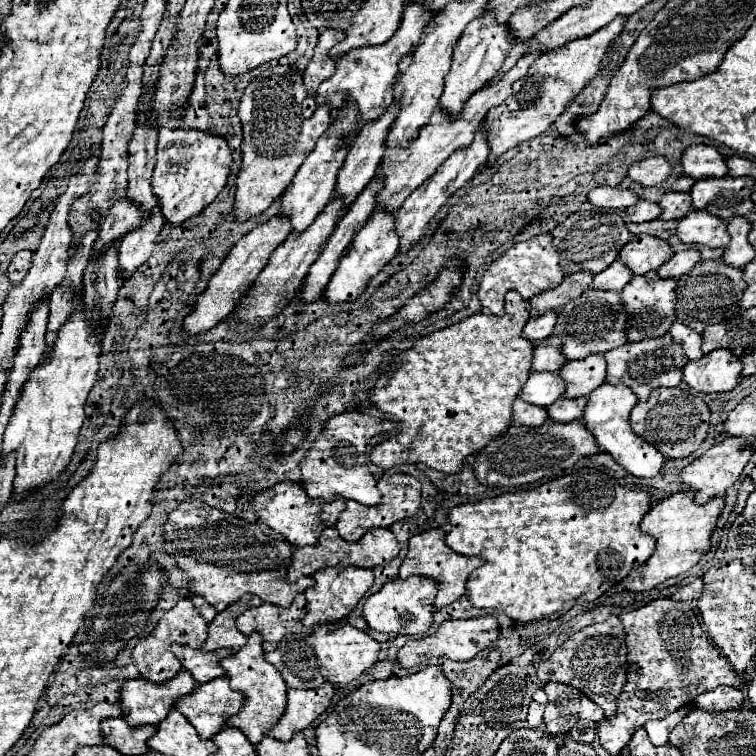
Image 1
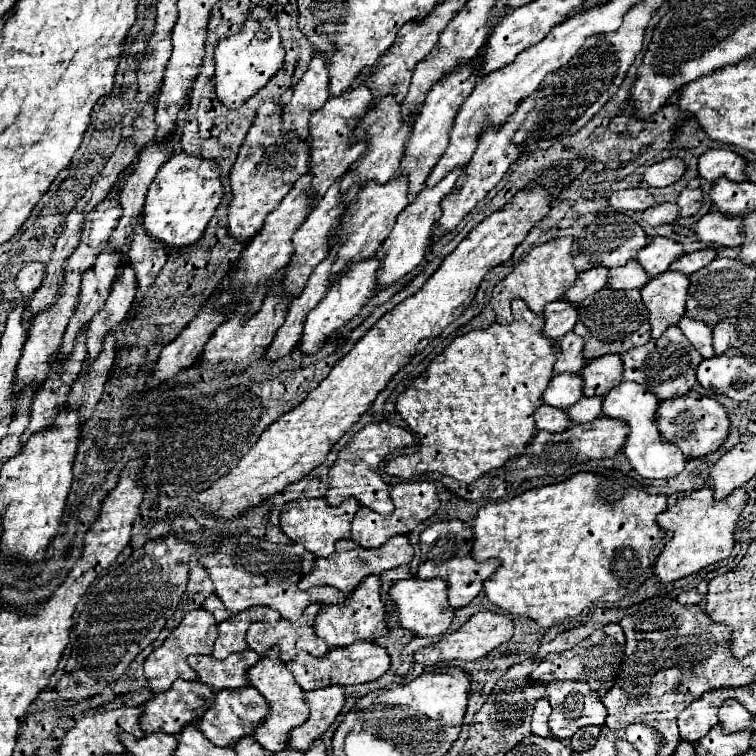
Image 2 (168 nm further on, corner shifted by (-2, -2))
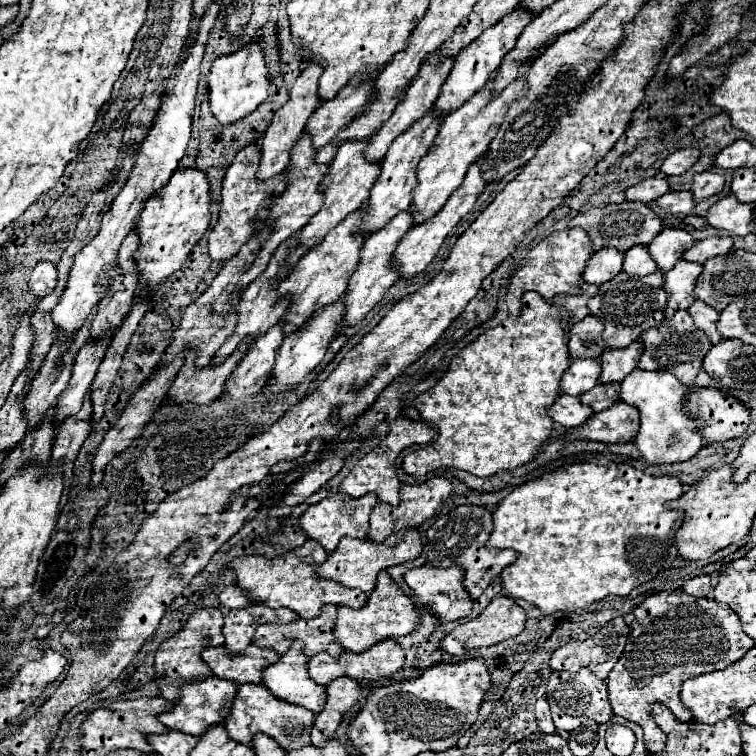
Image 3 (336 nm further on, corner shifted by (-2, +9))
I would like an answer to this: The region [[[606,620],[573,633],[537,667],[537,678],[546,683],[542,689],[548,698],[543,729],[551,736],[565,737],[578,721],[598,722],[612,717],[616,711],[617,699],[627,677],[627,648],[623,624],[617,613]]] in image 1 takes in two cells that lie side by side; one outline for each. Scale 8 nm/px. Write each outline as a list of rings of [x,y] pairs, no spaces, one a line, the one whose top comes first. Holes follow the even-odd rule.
[[[617,613],[606,620],[573,633],[559,649],[553,651],[553,655],[538,665],[536,674],[543,683],[566,683],[579,689],[602,707],[606,718],[610,718],[616,711],[617,699],[626,682],[627,648],[623,624]]]
[[[550,682],[542,689],[548,698],[543,729],[551,736],[567,736],[572,727],[583,719],[598,722],[606,718],[602,707],[571,685]]]

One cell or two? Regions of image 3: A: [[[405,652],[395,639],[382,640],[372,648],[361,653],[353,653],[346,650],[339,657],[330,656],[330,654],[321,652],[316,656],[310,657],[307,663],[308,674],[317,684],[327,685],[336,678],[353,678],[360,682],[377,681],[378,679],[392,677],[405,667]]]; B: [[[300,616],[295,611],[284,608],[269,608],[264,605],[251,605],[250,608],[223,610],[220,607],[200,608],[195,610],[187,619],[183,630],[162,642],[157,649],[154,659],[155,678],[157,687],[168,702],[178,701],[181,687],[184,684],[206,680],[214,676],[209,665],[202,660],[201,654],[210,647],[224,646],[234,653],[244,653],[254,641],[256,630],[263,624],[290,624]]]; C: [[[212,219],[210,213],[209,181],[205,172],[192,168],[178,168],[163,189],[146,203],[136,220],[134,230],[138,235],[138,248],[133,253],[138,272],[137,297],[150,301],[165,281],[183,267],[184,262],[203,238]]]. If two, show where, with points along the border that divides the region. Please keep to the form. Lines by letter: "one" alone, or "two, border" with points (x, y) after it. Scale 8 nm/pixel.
A: one
B: two, border (224, 612), (221, 629), (224, 645)
C: one

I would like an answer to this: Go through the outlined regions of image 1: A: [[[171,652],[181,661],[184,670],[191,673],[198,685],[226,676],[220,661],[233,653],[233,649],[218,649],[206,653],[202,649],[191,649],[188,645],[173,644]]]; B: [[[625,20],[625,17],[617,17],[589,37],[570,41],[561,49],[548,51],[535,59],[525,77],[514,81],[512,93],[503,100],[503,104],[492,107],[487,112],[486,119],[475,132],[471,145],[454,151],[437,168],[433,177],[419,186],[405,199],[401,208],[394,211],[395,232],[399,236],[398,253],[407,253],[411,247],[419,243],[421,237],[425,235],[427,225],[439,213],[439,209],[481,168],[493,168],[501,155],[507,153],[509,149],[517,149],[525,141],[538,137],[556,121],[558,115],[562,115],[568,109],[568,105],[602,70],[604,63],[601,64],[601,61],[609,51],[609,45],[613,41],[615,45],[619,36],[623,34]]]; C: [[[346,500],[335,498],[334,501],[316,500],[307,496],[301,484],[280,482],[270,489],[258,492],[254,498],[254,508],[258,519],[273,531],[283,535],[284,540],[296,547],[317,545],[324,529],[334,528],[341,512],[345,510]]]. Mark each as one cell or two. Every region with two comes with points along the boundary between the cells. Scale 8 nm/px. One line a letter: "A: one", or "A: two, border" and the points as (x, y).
A: one
B: two, border (480, 127), (485, 133), (488, 149), (488, 154), (481, 165), (482, 167)
C: one

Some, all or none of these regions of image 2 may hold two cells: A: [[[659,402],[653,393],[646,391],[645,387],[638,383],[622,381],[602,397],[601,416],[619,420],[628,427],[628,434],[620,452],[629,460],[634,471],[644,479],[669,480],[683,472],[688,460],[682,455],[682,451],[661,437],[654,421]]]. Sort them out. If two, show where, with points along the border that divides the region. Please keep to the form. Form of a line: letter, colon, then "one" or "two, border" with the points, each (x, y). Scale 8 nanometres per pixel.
A: one

